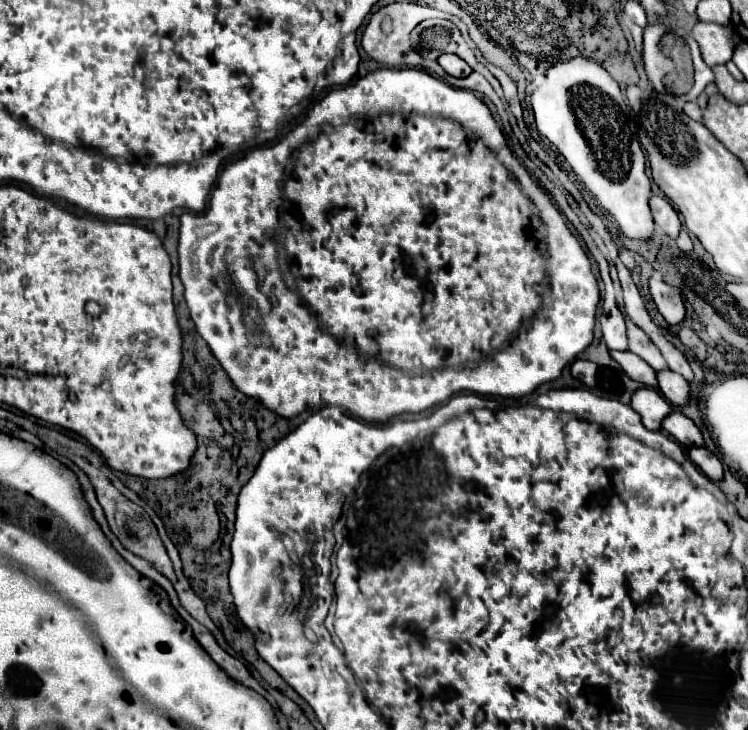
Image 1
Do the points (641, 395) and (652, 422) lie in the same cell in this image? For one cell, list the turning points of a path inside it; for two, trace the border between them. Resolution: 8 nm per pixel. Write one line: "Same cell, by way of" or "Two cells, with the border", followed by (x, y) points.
Same cell, by way of (643, 410)

